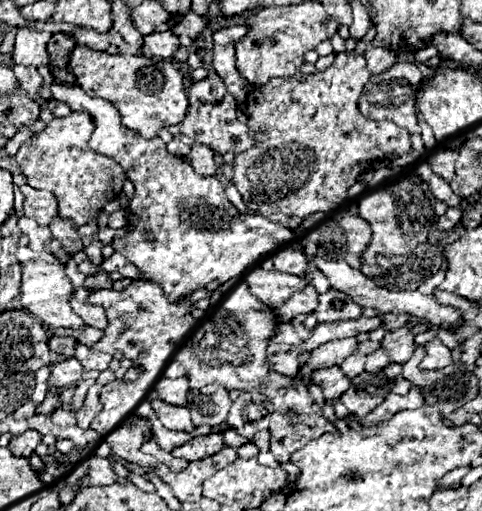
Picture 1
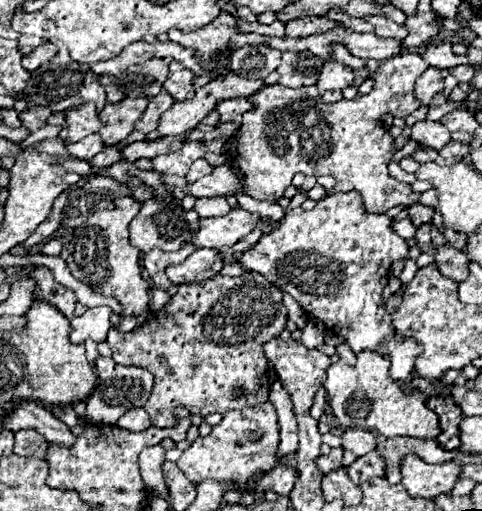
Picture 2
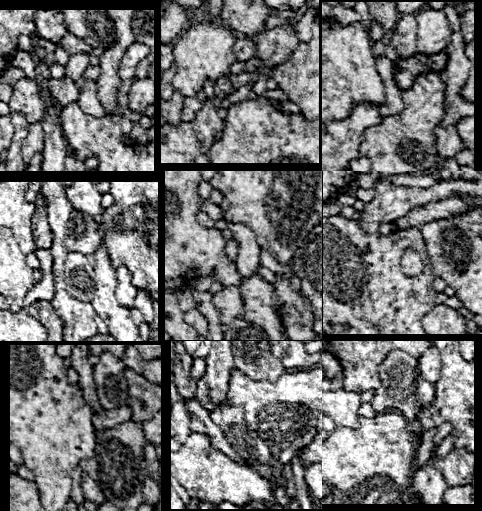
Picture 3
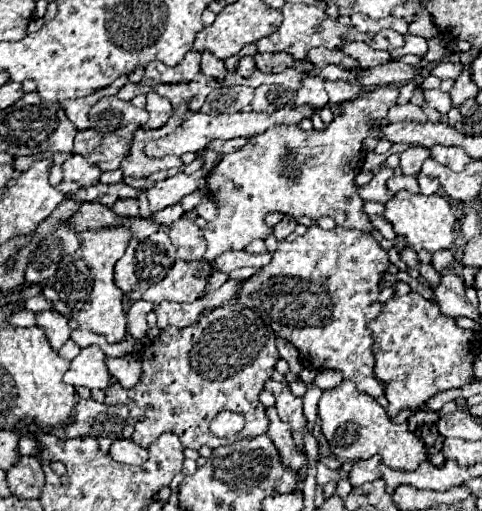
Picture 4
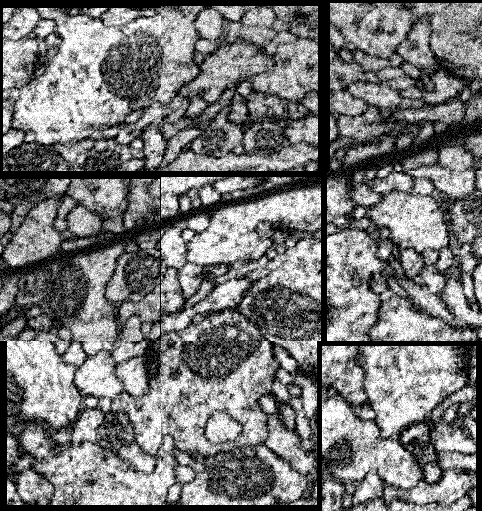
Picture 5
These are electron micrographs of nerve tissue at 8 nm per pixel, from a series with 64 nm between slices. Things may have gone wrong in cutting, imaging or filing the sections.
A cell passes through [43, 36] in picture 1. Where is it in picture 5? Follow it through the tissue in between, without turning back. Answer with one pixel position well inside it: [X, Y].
[466, 463]

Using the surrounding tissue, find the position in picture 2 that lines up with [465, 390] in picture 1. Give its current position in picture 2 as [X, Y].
[47, 79]

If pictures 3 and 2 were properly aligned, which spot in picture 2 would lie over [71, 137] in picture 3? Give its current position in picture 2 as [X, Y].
[392, 66]

